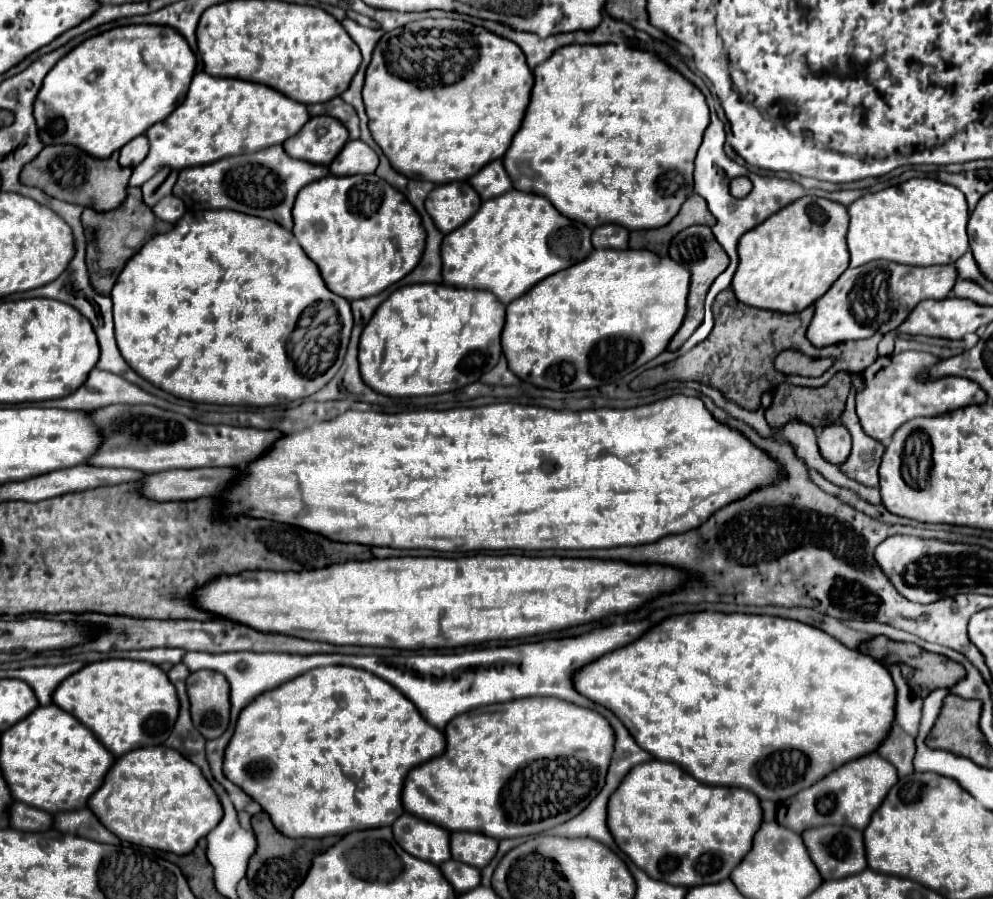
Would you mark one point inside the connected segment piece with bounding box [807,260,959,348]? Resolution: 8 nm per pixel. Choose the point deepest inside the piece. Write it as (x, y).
(876, 298)

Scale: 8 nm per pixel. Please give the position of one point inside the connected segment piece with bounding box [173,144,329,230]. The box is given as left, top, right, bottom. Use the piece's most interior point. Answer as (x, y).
(265, 183)

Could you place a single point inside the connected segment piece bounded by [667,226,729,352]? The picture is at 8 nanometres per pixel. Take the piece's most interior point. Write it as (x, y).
(696, 248)

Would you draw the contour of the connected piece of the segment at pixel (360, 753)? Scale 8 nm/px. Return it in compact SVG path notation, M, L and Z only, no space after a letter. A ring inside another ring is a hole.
M325 666L325 668L315 668L309 670L281 686L277 690L267 690L265 694L259 694L245 710L241 710L235 732L225 748L225 758L223 758L223 774L239 786L245 794L249 794L271 818L273 826L289 838L325 838L325 836L345 836L353 830L365 830L373 826L391 826L401 814L401 786L405 782L405 774L413 768L419 766L421 762L427 762L429 758L435 758L445 750L445 736L441 730L435 726L429 726L413 702L409 702L397 688L389 686L389 682L377 678L375 674L369 674L367 670L361 668L351 668L351 666Z

